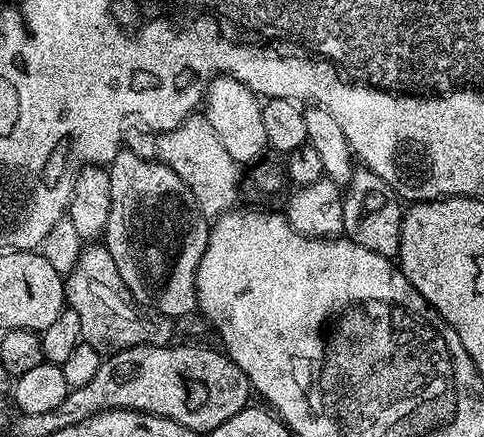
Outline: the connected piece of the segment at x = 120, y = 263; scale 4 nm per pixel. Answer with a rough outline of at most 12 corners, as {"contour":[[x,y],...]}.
{"contour":[[164,162],[106,167],[105,245],[140,307],[196,309],[208,219]]}

